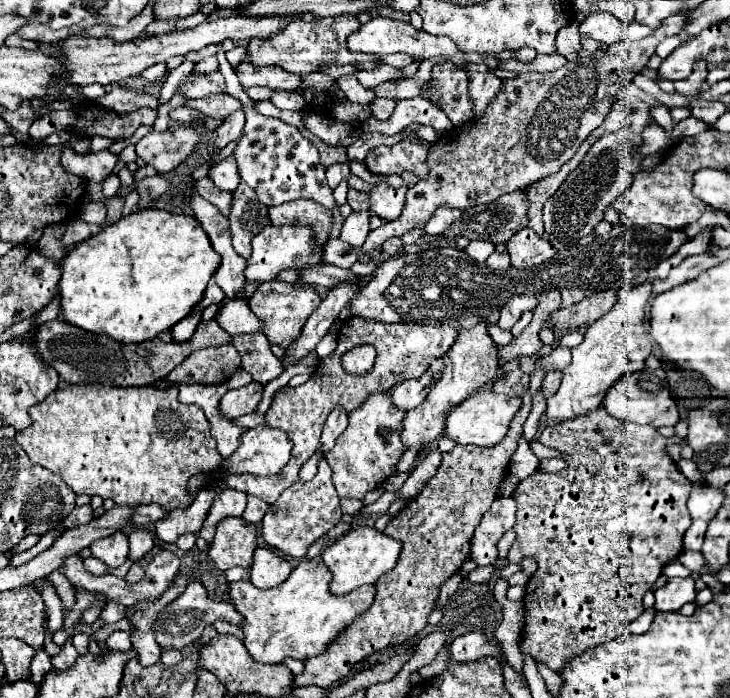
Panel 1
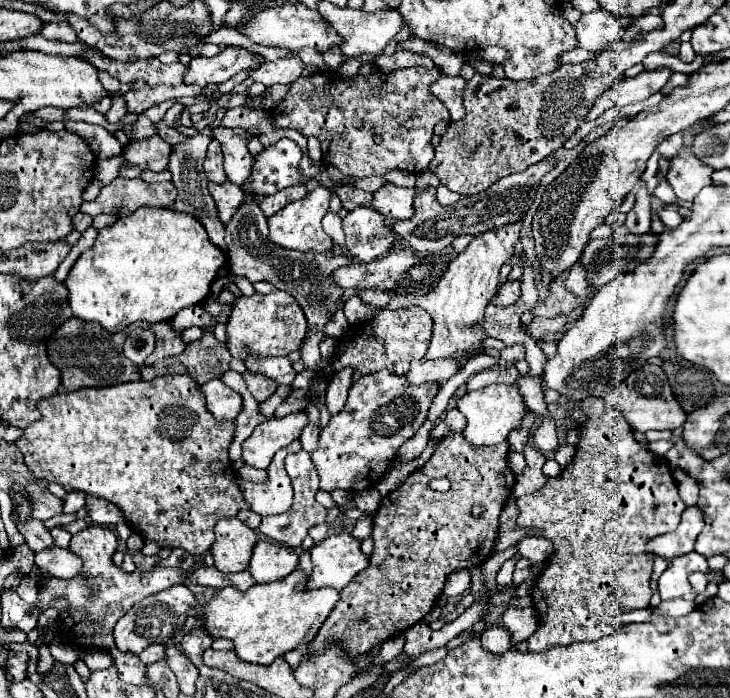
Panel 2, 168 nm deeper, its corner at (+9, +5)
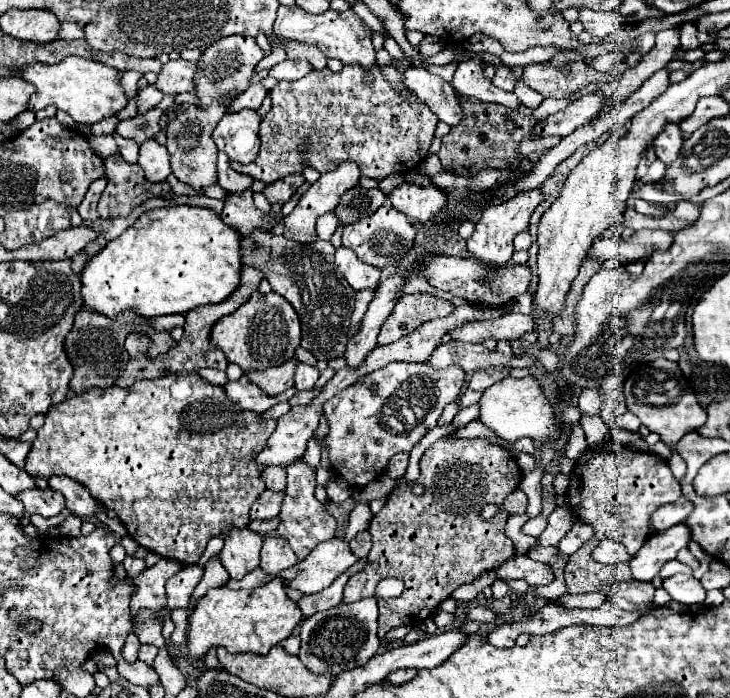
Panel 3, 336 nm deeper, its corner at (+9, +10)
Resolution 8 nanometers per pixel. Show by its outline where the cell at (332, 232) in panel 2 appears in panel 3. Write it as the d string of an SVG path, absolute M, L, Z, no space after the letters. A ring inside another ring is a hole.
M340 247L336 251L336 265L342 271L344 279L350 283L350 287L354 291L364 291L364 289L376 289L380 279L382 279L382 271L374 269L372 265L362 263L356 253L350 253L350 249Z

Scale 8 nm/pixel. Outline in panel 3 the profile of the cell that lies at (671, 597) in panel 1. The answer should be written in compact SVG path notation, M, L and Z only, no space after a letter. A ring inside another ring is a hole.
M678 573L674 577L668 577L668 579L664 579L664 589L670 593L670 597L674 601L684 603L684 605L704 603L704 599L706 599L706 589L694 575Z

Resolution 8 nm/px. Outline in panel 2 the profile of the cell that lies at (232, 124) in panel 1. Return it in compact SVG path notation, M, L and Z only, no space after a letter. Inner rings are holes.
M212 140L206 152L206 160L204 160L204 172L208 176L208 180L212 182L226 182L226 174L222 168L222 150L220 150L220 142Z

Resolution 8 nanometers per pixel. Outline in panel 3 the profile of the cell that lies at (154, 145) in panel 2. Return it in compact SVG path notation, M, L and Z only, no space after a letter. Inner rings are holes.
M148 139L140 145L138 165L144 169L146 179L152 183L166 181L166 177L172 173L168 149L164 145L158 145L154 139Z

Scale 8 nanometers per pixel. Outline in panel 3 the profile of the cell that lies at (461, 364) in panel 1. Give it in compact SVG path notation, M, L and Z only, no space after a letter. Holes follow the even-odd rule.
M532 189L532 191L522 191L522 193L516 193L516 197L508 199L508 201L502 201L498 205L490 205L480 221L476 223L476 231L472 233L472 237L468 239L468 251L480 259L482 263L490 263L492 267L502 267L510 261L512 253L514 253L514 237L516 233L528 229L528 223L530 223L530 217L534 213L534 209L538 207L538 203L544 201L544 193L540 189Z

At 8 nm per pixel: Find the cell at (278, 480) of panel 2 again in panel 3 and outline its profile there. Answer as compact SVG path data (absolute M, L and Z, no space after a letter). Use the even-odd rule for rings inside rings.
M266 489L258 501L252 505L250 509L250 519L274 519L278 513L280 513L280 507L282 507L282 493L274 493L270 489Z

